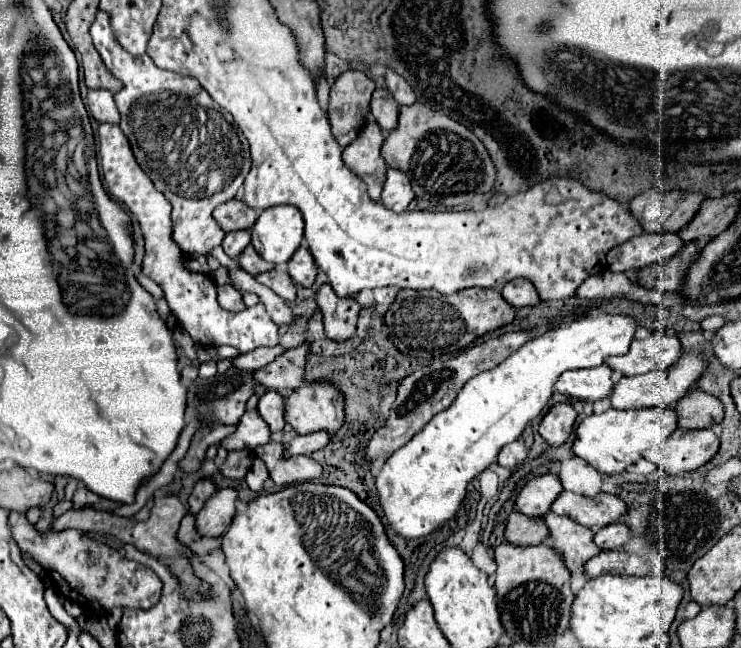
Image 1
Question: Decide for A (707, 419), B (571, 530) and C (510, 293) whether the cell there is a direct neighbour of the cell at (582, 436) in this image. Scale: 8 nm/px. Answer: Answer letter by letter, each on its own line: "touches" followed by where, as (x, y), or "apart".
A: touches (676, 417)
B: apart
C: apart

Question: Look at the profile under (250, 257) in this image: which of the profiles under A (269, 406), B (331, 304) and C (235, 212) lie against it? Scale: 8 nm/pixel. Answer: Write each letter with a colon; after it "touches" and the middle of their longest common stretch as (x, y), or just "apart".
A: apart
B: apart
C: apart

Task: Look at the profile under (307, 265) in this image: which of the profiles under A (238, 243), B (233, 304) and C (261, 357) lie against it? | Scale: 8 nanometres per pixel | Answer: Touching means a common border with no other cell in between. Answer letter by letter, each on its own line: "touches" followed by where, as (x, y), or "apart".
A: apart
B: apart
C: apart

